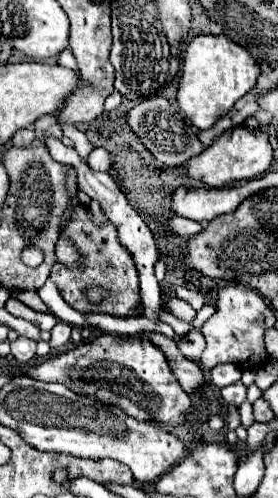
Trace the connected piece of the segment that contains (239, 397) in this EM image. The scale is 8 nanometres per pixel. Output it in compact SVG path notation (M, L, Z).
M237 381L237 383L233 383L233 385L227 385L225 389L221 389L223 399L225 399L227 403L235 403L237 407L245 401L245 391L247 391L247 387L245 387L241 381Z

